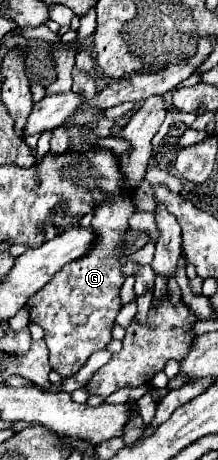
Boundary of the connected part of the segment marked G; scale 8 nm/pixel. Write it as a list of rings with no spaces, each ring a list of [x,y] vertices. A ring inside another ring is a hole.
[[[129,198],[105,200],[93,214],[91,228],[93,232],[97,232],[93,248],[89,248],[89,252],[81,260],[75,260],[73,264],[61,268],[61,272],[57,272],[41,290],[29,296],[25,304],[31,322],[39,324],[45,332],[45,344],[51,354],[51,368],[63,378],[77,374],[93,352],[105,350],[113,340],[111,330],[115,326],[119,310],[123,308],[119,292],[125,276],[121,268],[127,264],[129,256],[125,236],[129,234],[129,216],[133,212],[135,210]]]

